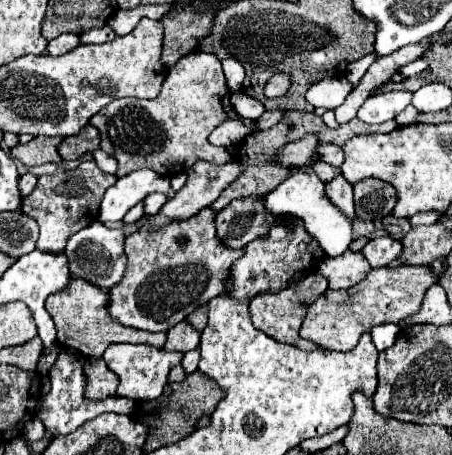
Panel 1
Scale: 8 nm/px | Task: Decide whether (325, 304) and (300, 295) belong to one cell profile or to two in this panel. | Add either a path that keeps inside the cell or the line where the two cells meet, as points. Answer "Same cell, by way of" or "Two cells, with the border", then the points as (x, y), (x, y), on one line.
Two cells, with the border (320, 347), (320, 345), (316, 345), (312, 341), (302, 339), (299, 332), (308, 307), (329, 288)

